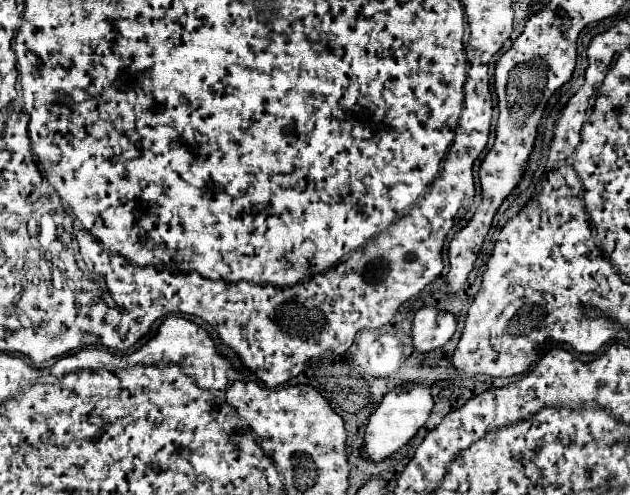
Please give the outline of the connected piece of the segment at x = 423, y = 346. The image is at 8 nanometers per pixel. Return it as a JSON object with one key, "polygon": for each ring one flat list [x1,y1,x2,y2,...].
{"polygon":[[425,306,415,314,415,320,413,320,413,328,411,328,413,348,419,354,437,350,455,334,455,328,457,328,457,322,453,314]]}

